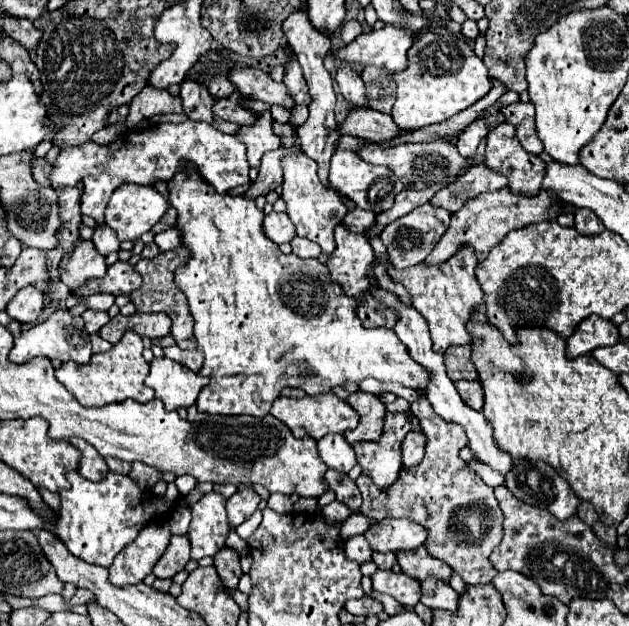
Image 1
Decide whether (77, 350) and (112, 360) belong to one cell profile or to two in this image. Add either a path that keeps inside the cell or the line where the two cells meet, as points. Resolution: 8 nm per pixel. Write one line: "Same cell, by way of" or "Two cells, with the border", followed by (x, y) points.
Two cells, with the border (63, 363), (67, 361), (74, 361), (78, 364), (86, 365), (88, 364), (88, 362), (90, 362), (93, 353)

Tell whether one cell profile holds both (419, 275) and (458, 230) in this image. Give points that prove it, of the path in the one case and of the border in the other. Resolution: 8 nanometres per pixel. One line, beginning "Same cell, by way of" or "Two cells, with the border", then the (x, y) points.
Two cells, with the border (424, 263), (426, 266), (439, 266), (446, 262), (446, 260), (453, 258), (454, 254), (457, 254), (465, 247), (471, 247), (475, 254)

